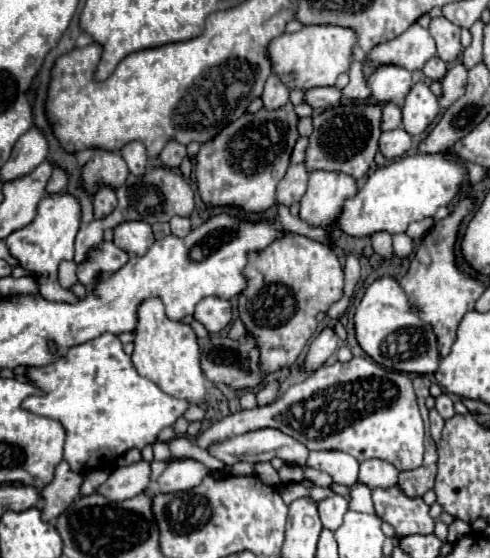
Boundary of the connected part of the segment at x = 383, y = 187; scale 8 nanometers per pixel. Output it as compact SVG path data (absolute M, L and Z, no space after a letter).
M444 154L402 156L370 174L358 194L354 198L346 198L340 216L334 220L332 226L334 230L356 238L372 236L382 230L390 234L406 232L410 222L434 216L440 206L448 206L464 180L464 168L448 162Z

